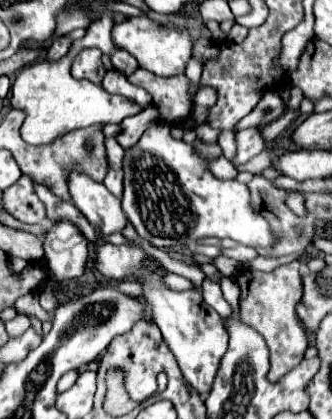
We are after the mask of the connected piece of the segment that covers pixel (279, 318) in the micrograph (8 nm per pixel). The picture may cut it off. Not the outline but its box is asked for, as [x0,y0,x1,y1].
[235,261,309,383]

